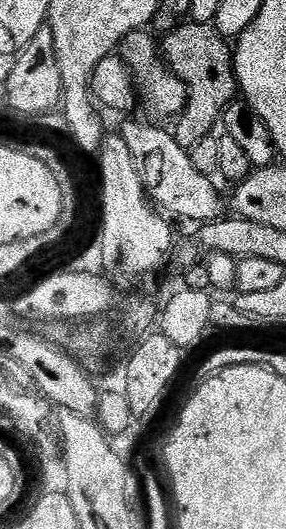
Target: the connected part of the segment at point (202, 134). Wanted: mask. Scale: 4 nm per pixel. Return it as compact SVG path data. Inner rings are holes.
M182 23L179 29L174 29L160 45L160 53L168 66L169 72L175 73L186 88L186 107L184 112L173 122L172 132L180 147L190 150L200 143L200 139L211 136L219 128L222 113L239 96L238 77L234 73L234 55L227 38L222 37L213 24L200 25L197 23Z

